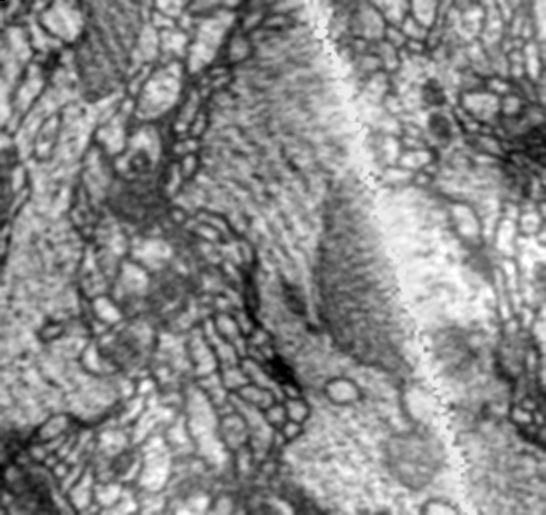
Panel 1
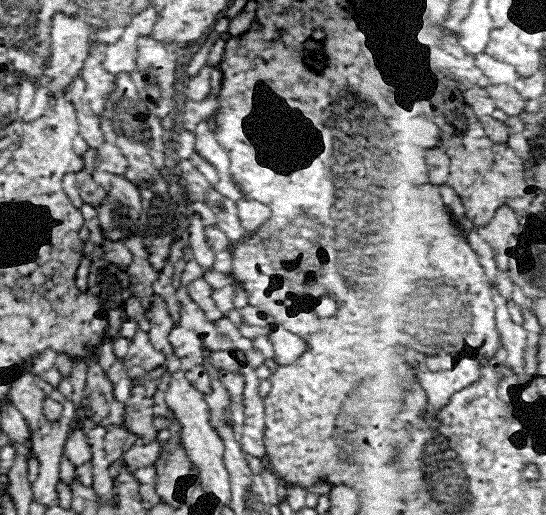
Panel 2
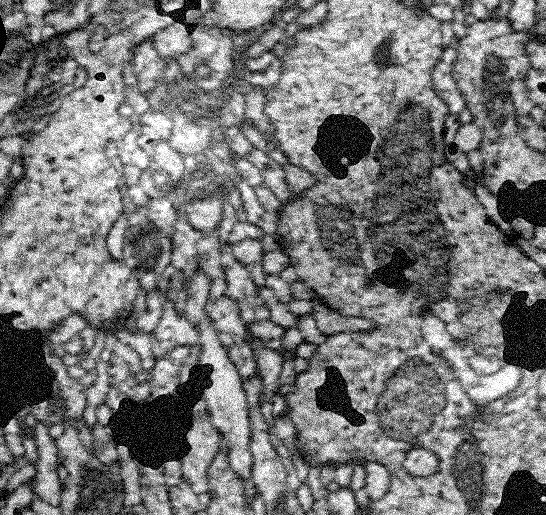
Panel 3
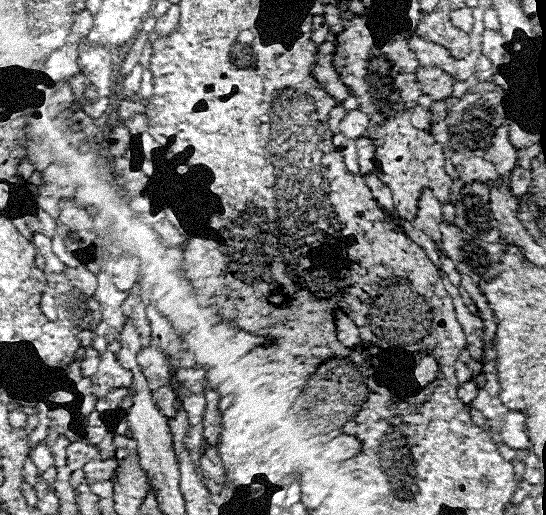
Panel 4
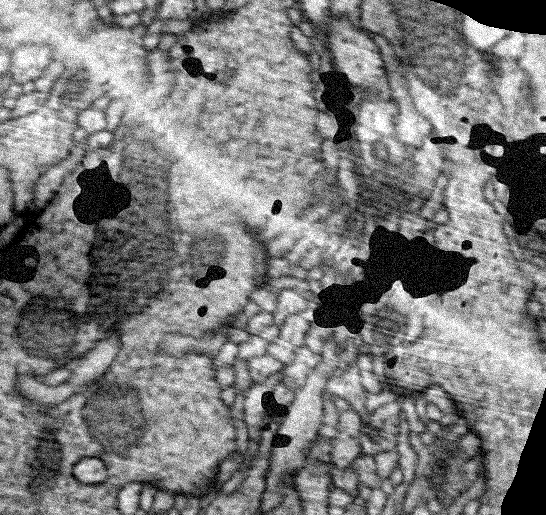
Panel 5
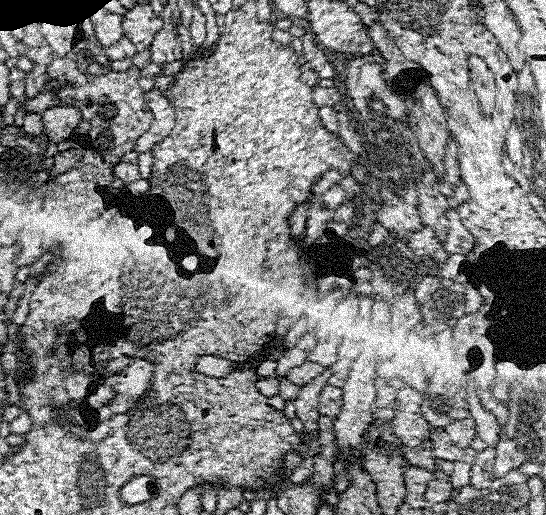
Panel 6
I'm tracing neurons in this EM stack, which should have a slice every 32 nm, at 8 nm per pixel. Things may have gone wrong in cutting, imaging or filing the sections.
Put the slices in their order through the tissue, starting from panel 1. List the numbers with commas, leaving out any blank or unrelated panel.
1, 6, 5, 3, 4, 2

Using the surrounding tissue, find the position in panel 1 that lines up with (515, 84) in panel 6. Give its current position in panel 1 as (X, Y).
(14, 142)

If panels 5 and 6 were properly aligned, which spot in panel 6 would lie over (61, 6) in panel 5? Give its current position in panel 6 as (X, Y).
(62, 55)

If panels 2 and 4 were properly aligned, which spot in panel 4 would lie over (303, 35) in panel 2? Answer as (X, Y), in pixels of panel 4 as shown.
(229, 39)

